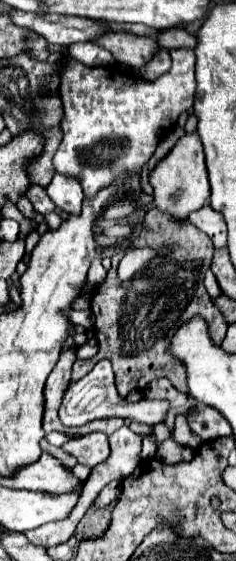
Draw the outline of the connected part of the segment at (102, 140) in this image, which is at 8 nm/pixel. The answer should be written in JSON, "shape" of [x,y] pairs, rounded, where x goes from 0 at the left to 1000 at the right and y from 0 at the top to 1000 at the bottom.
{"shape":[[[733,87],[725,91],[733,119],[699,134],[665,137],[657,144],[606,144],[538,127],[479,123],[479,119],[369,119],[309,102],[284,102],[275,119],[258,127],[258,152],[250,173],[267,180],[267,251],[225,276],[233,308],[267,308],[318,316],[369,351],[394,351],[419,337],[470,330],[513,308],[597,305],[597,298],[640,283],[657,273],[691,237],[725,230],[750,209],[818,191],[826,169],[826,94],[809,87]]]}

